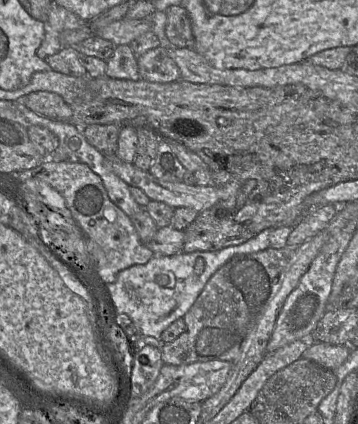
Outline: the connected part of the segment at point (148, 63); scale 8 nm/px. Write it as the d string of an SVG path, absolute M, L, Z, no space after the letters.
M157 47L137 57L138 71L142 79L156 83L180 81L181 72L168 49Z

